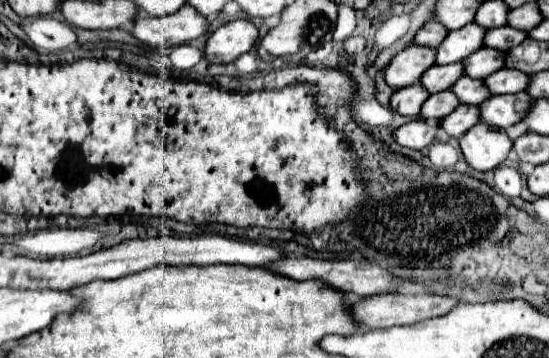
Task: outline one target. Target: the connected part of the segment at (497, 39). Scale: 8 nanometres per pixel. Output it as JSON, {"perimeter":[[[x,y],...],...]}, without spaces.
{"perimeter":[[[505,25],[505,27],[497,27],[497,29],[489,29],[485,35],[485,45],[491,49],[507,51],[507,49],[513,49],[515,45],[523,43],[527,37],[529,37],[527,31]]]}

